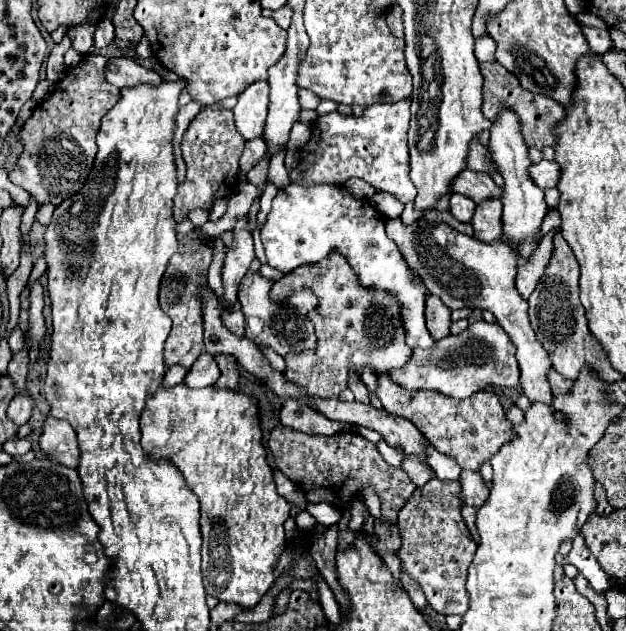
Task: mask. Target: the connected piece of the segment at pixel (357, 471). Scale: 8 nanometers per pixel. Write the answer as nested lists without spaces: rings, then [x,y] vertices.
[[[276,426],[268,438],[268,446],[272,450],[278,470],[284,476],[288,476],[292,482],[296,482],[310,502],[328,502],[342,510],[342,520],[338,522],[340,548],[350,546],[356,536],[356,532],[348,528],[350,500],[356,498],[362,488],[374,486],[376,494],[380,496],[384,514],[380,520],[376,520],[376,540],[370,540],[370,544],[378,554],[400,550],[400,536],[396,534],[396,514],[408,502],[416,486],[412,484],[412,480],[406,476],[404,470],[388,466],[384,462],[376,444],[364,440],[356,432],[340,432],[334,436],[314,436],[314,434],[304,434],[286,426]]]

